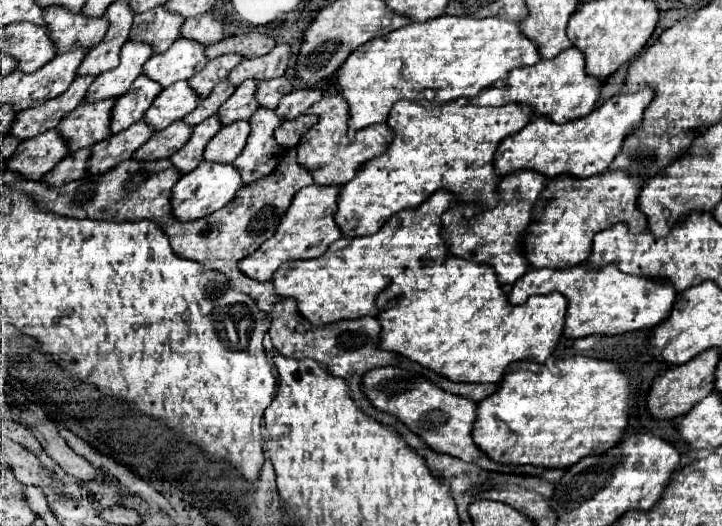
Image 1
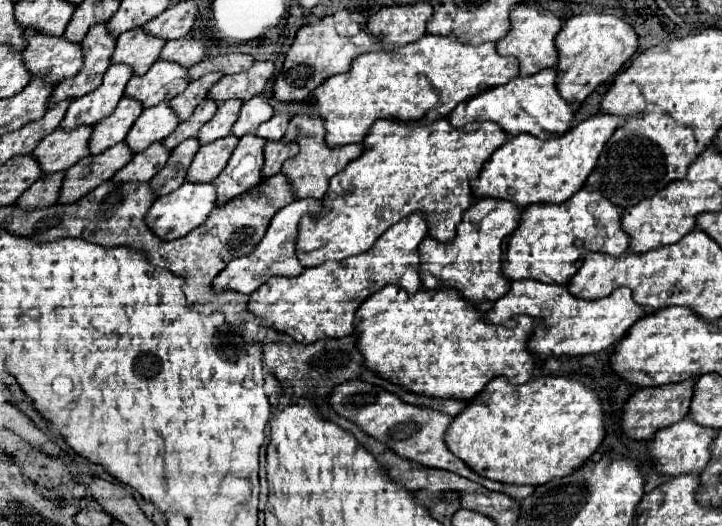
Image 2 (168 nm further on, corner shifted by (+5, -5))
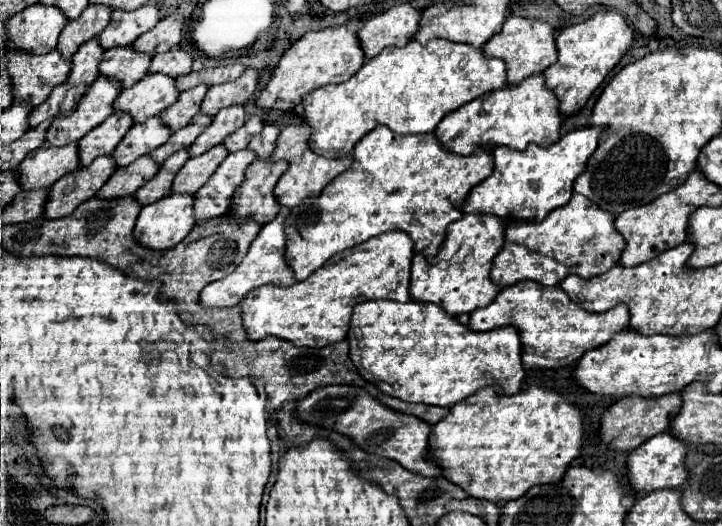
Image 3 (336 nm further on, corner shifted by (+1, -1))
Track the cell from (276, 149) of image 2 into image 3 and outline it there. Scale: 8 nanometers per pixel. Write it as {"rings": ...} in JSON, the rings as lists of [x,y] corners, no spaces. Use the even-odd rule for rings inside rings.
{"rings":[[[256,159],[246,173],[244,183],[236,189],[230,217],[246,219],[254,217],[258,223],[268,223],[278,215],[280,205],[274,197],[274,187],[280,175],[288,169],[288,161]]]}

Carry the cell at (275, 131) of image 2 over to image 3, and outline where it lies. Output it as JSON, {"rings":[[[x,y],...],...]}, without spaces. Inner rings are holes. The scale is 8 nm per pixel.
{"rings":[[[264,125],[262,133],[254,135],[250,139],[250,145],[248,147],[252,147],[252,151],[256,151],[256,155],[260,159],[268,159],[272,155],[274,147],[276,147],[278,135],[280,135],[280,127],[278,125]]]}

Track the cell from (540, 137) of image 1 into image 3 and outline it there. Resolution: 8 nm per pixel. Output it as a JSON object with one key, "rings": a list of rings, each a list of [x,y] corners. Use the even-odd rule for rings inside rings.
{"rings":[[[582,127],[570,131],[550,147],[528,145],[524,151],[510,147],[494,147],[494,171],[478,183],[468,199],[458,205],[466,213],[492,213],[502,219],[544,219],[544,215],[572,197],[572,187],[578,175],[584,173],[588,159],[598,147],[598,137],[604,127]]]}

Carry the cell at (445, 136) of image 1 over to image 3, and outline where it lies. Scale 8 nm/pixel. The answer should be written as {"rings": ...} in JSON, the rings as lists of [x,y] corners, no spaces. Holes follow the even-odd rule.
{"rings":[[[376,127],[354,147],[354,163],[350,169],[340,173],[332,183],[324,187],[318,197],[306,199],[302,205],[292,209],[292,219],[288,219],[288,265],[296,271],[296,279],[302,281],[316,269],[320,269],[332,255],[350,249],[376,237],[380,233],[402,229],[410,233],[414,241],[414,251],[424,251],[428,259],[436,257],[444,239],[448,225],[458,221],[464,211],[456,205],[464,203],[470,189],[484,181],[494,169],[492,149],[480,147],[474,155],[458,155],[442,147],[434,133],[424,135],[396,135],[388,127]]]}

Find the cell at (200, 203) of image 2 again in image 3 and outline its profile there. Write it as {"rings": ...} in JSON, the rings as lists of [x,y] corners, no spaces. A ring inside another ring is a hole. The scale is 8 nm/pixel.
{"rings":[[[172,193],[144,205],[136,221],[136,241],[152,249],[170,249],[196,225],[192,193]]]}

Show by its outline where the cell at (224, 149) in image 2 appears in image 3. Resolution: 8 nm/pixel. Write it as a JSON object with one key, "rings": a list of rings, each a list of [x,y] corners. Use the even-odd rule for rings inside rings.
{"rings":[[[218,145],[198,157],[190,157],[186,165],[178,171],[174,185],[172,185],[172,193],[174,191],[194,191],[196,193],[212,177],[212,173],[226,159],[226,155],[228,155],[228,149],[224,145]]]}

